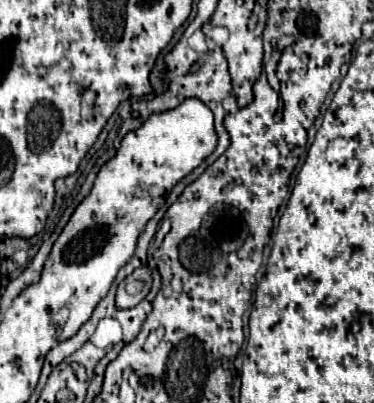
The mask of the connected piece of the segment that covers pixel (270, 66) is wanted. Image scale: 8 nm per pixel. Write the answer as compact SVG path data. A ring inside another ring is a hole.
M277 47L277 50L274 50L273 54L271 55L270 59L264 65L264 71L266 73L268 82L270 86L276 91L278 94L280 93L280 81L276 77L276 68L277 63L279 61L281 55L282 47Z

